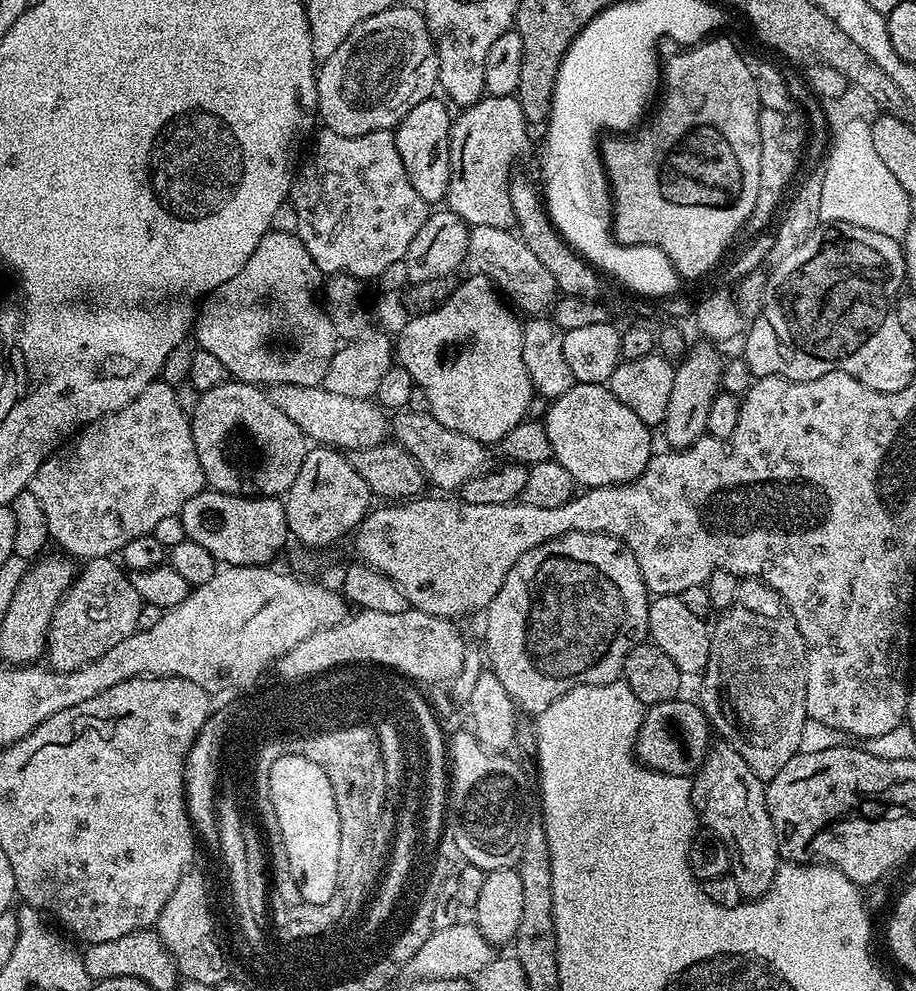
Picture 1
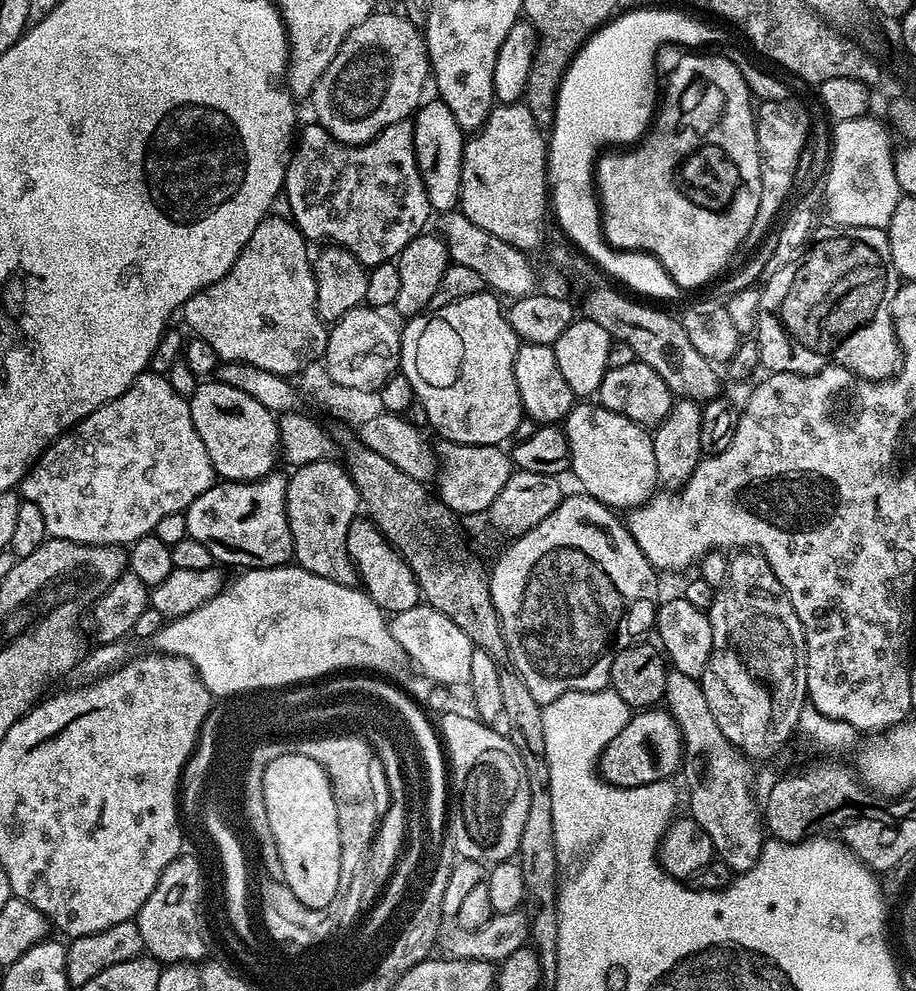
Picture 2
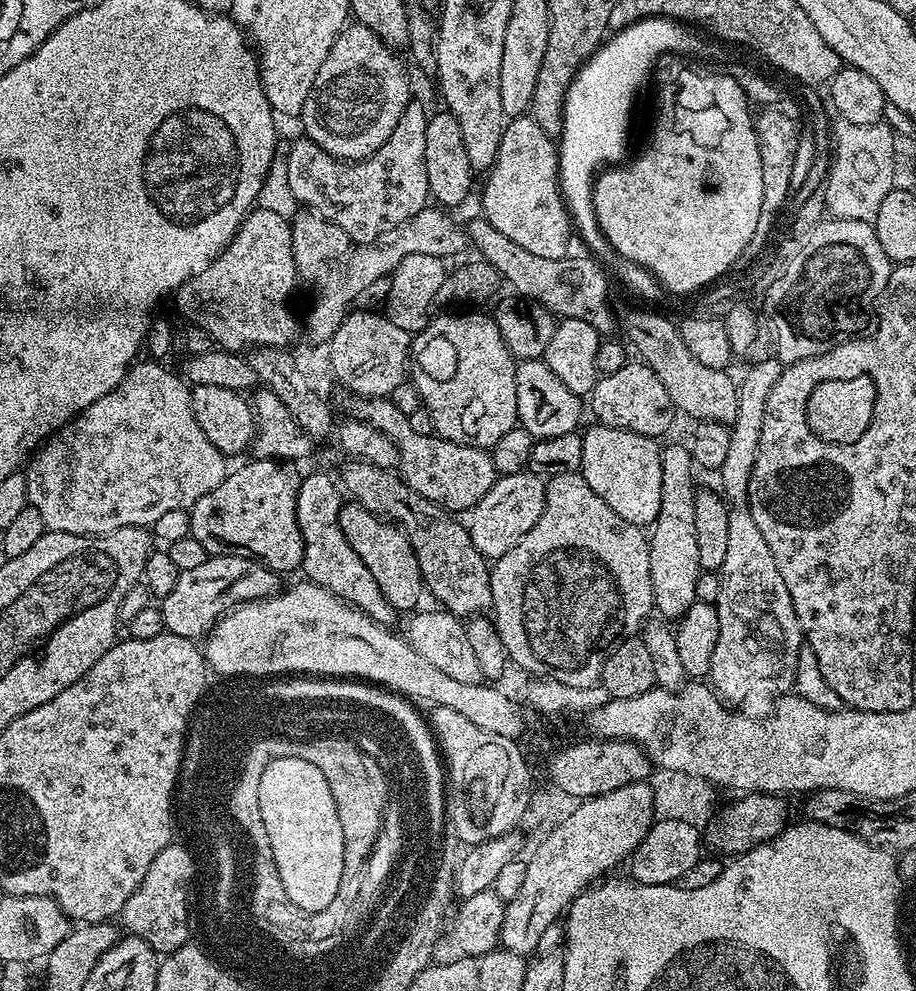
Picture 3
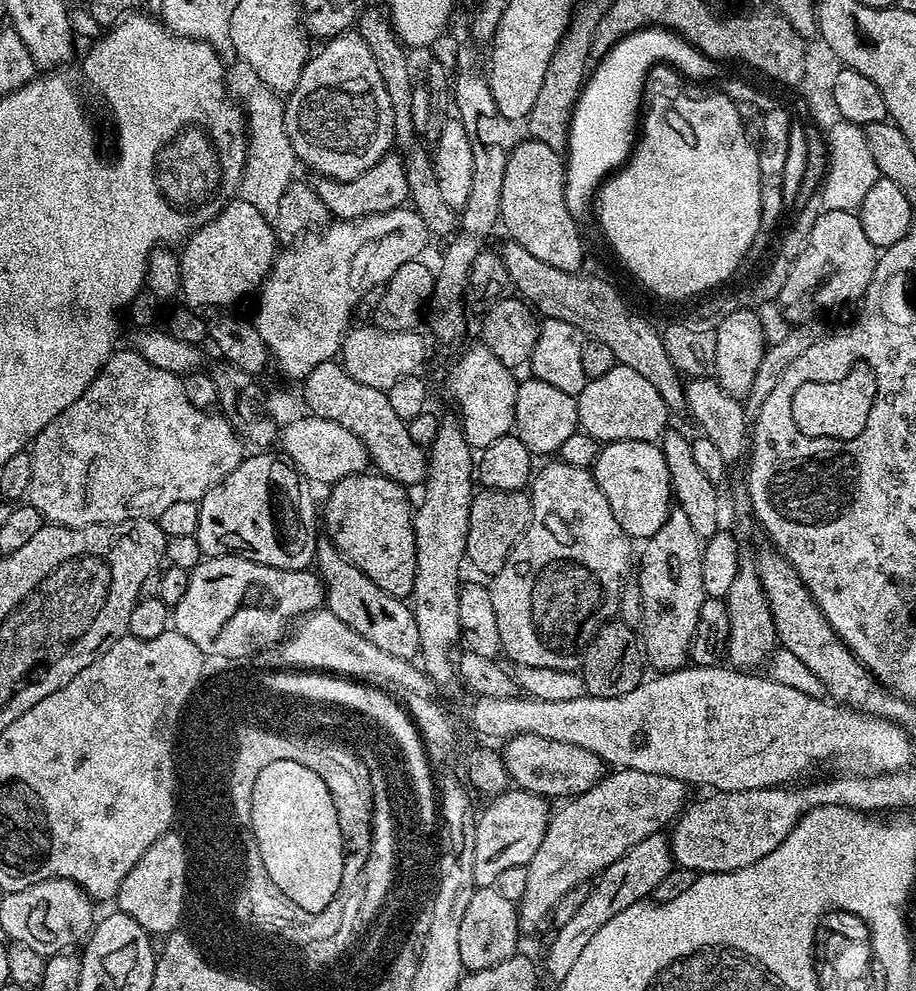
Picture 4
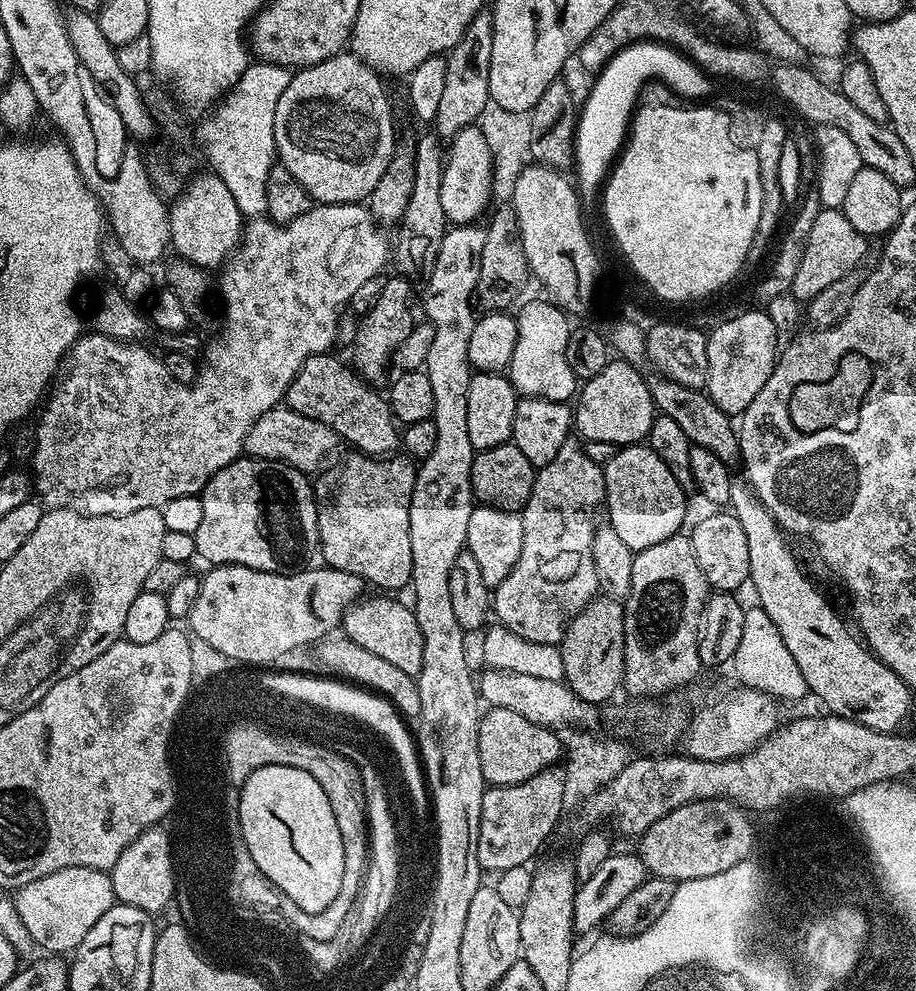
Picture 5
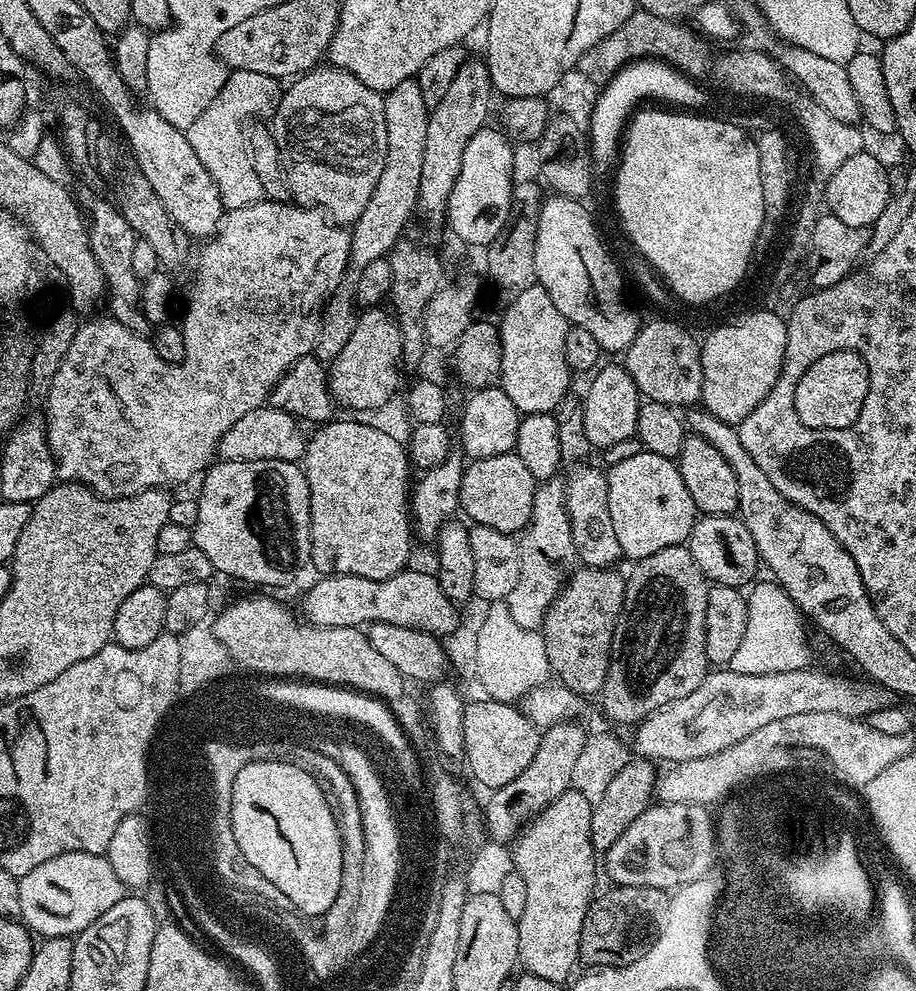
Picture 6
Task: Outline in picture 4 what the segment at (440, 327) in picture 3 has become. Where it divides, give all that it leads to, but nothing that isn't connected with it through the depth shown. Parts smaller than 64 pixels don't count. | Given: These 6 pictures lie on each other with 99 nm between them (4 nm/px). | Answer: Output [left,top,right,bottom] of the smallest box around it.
[448,342,518,450]

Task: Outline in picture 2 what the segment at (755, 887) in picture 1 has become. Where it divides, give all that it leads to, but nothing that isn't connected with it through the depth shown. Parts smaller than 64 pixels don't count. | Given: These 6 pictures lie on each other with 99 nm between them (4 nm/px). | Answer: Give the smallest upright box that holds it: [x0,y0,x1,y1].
[663,670,766,873]

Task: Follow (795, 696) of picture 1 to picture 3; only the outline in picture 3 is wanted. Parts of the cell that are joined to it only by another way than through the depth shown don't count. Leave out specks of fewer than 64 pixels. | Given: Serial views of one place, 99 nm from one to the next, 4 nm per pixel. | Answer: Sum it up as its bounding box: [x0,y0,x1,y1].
[708,358,804,706]

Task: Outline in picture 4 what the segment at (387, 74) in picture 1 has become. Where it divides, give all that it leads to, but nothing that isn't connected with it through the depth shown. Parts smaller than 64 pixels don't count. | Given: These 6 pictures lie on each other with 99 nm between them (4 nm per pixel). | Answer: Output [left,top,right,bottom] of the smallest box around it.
[284,30,396,180]

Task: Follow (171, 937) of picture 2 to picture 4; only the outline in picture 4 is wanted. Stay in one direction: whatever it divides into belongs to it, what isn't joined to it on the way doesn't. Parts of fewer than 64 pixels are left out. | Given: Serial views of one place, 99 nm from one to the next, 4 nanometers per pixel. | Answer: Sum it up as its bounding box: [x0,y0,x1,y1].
[114,830,184,937]

